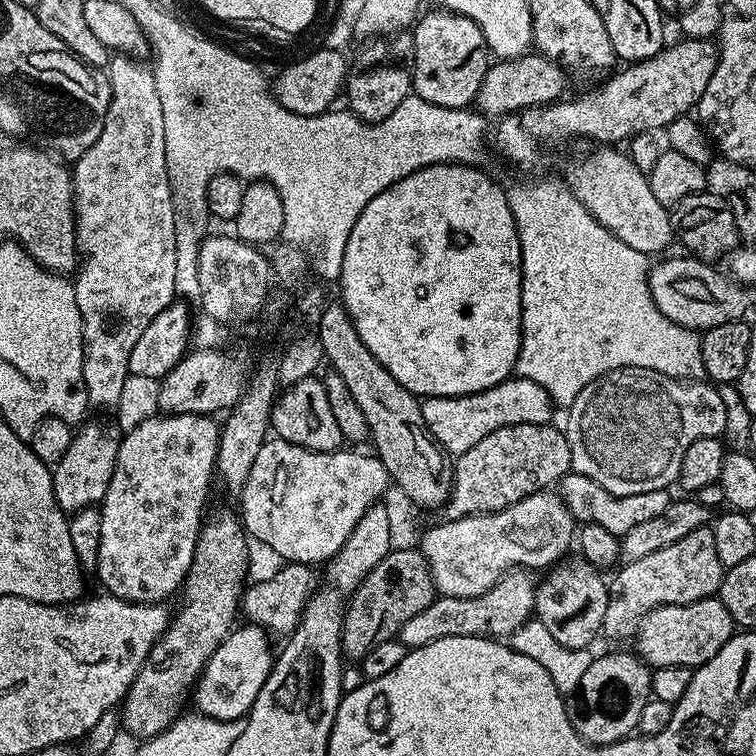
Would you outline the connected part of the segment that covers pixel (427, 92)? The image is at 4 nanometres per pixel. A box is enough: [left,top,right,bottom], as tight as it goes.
[411,10,490,108]

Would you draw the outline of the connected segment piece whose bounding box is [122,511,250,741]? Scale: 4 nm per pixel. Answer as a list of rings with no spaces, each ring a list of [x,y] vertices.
[[[235,511],[220,512],[213,520],[203,521],[192,568],[182,585],[184,605],[171,613],[168,629],[150,650],[148,660],[142,670],[138,670],[128,688],[128,695],[122,701],[122,728],[125,733],[140,736],[141,741],[146,741],[165,732],[181,715],[180,707],[195,689],[206,662],[237,623],[246,587],[244,575],[248,572],[248,544],[249,537]]]

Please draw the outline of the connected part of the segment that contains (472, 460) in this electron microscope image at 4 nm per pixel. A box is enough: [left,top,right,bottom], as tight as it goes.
[442,423,571,519]

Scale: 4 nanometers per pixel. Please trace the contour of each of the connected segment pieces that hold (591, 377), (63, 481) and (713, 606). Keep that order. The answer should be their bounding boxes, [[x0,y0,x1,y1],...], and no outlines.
[[507,179,704,406],[51,424,121,514],[634,598,737,670]]

